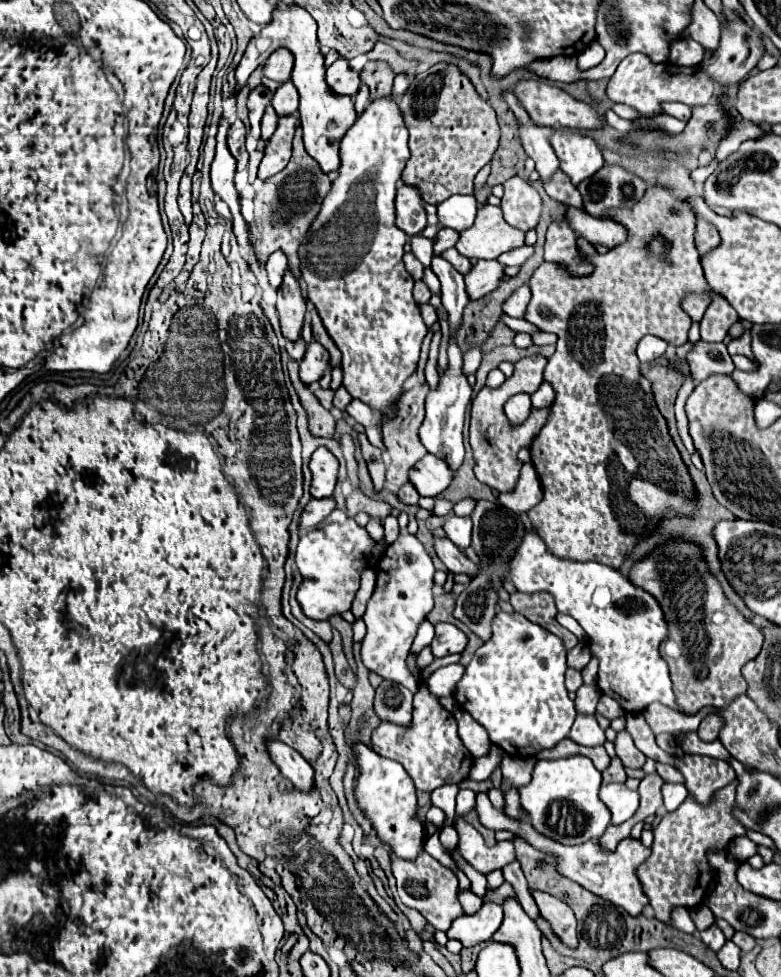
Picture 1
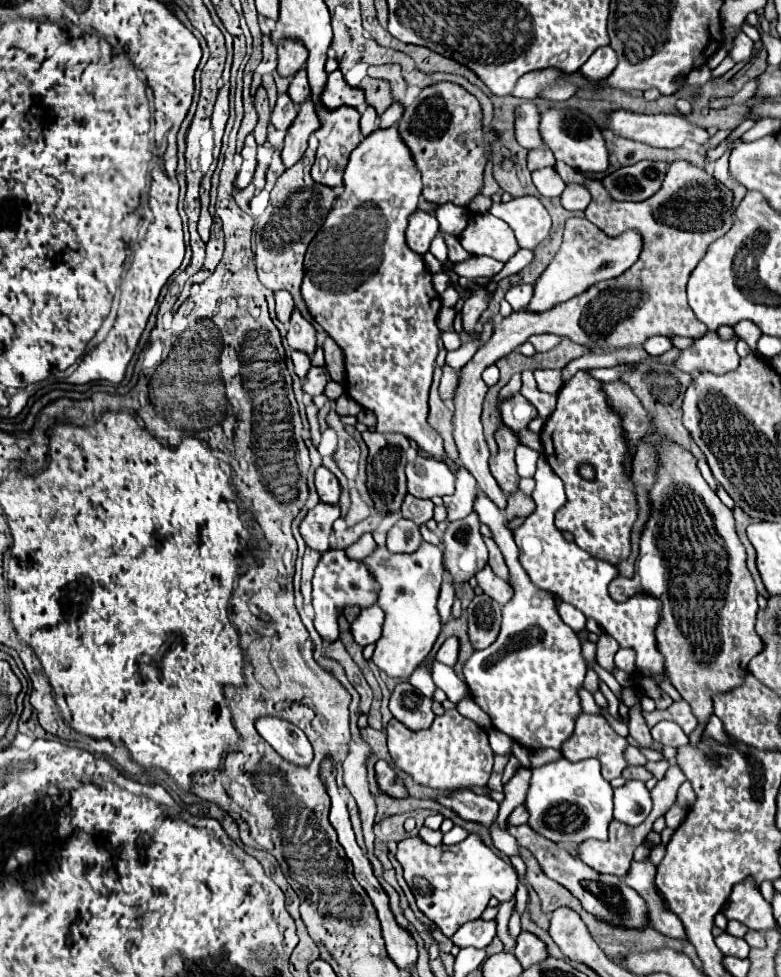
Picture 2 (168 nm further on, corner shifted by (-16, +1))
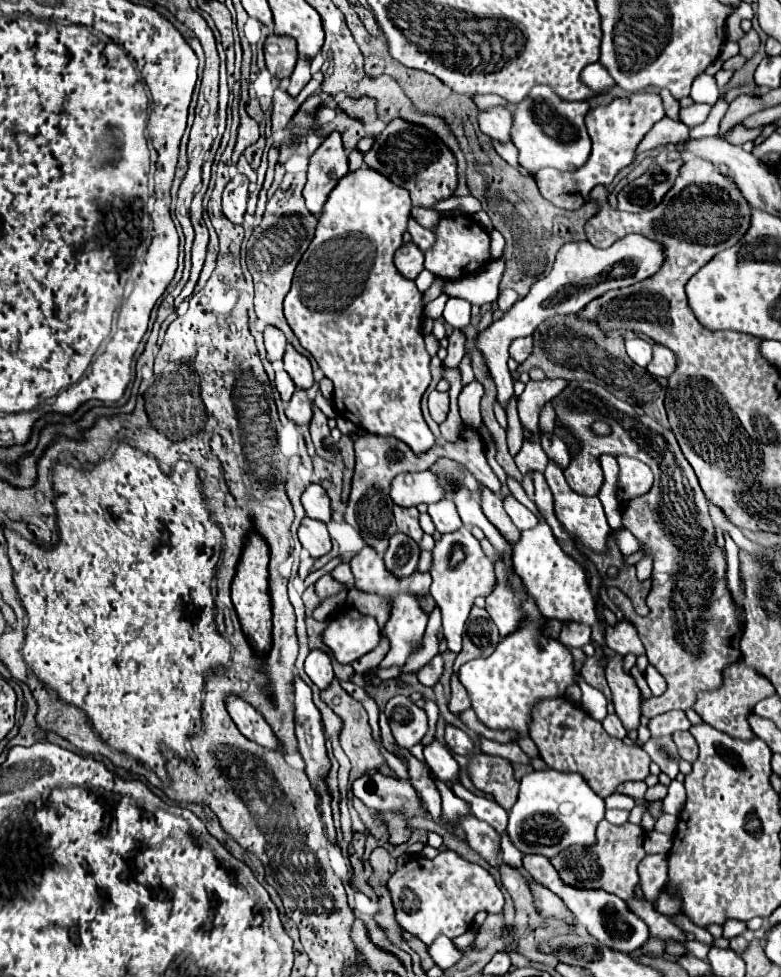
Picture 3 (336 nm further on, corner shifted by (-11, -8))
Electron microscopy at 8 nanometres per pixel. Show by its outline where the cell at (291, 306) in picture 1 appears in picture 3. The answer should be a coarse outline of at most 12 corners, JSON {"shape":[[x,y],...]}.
{"shape":[[287,345],[283,363],[295,389],[313,385],[307,357]]}

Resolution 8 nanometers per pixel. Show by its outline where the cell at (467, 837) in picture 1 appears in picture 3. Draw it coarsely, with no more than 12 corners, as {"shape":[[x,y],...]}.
{"shape":[[443,851],[389,877],[397,925],[425,945],[503,911],[483,867]]}

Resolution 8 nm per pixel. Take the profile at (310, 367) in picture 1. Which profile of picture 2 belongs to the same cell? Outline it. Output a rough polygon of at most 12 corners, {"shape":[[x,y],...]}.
{"shape":[[312,366],[304,392],[318,396],[328,382],[326,368]]}

